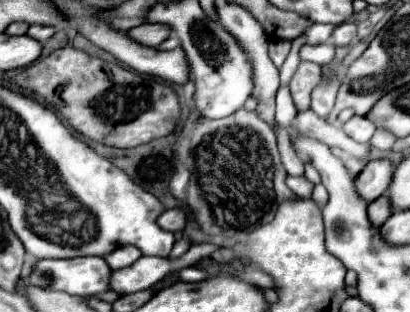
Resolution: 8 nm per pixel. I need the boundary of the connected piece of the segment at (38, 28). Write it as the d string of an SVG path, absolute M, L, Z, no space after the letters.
M33 24L27 34L31 38L37 38L39 42L45 42L45 40L49 40L55 34L55 28L53 26L43 26L43 24Z

